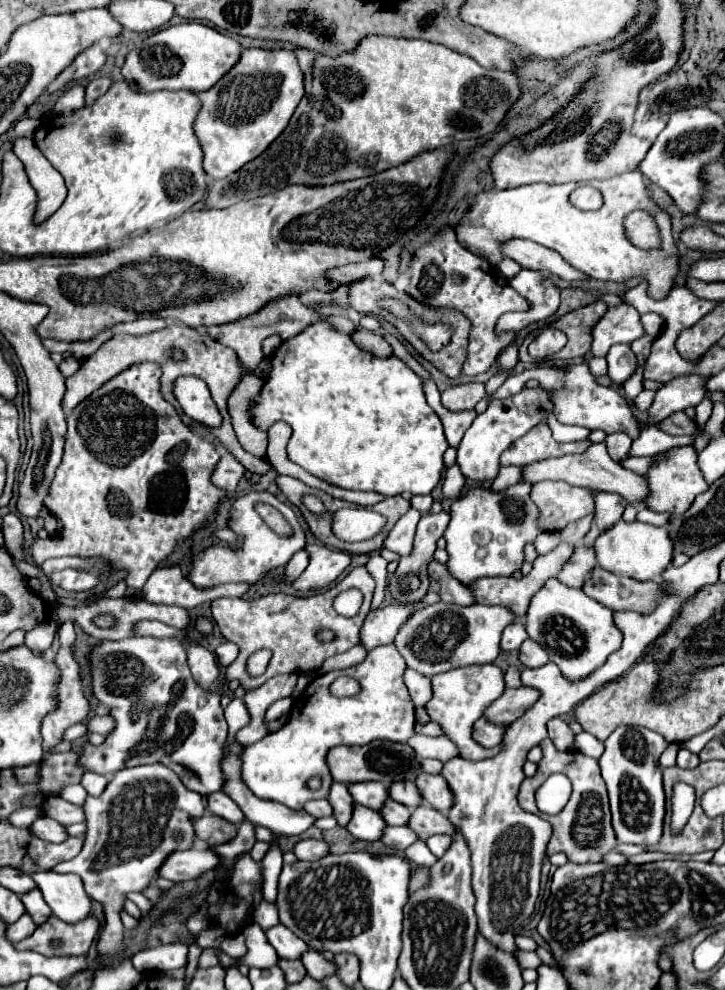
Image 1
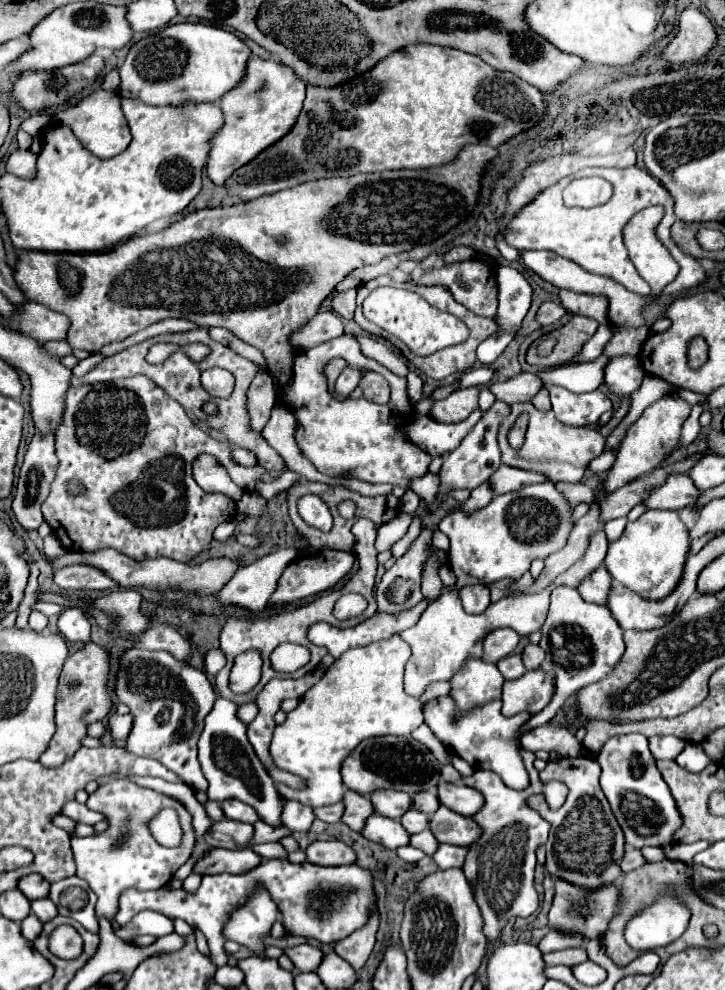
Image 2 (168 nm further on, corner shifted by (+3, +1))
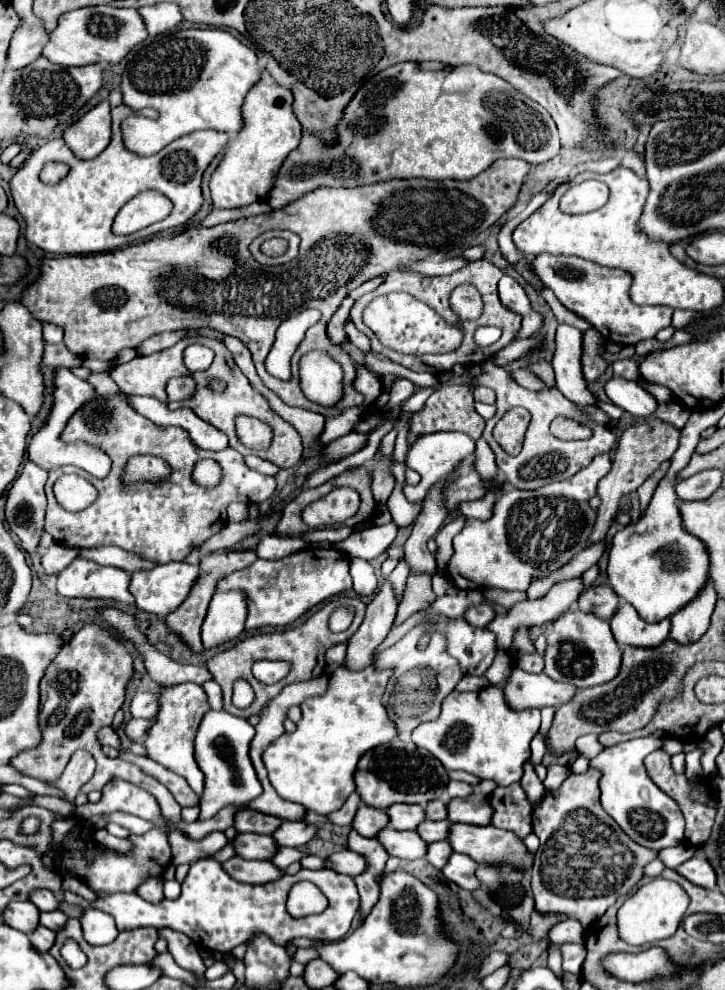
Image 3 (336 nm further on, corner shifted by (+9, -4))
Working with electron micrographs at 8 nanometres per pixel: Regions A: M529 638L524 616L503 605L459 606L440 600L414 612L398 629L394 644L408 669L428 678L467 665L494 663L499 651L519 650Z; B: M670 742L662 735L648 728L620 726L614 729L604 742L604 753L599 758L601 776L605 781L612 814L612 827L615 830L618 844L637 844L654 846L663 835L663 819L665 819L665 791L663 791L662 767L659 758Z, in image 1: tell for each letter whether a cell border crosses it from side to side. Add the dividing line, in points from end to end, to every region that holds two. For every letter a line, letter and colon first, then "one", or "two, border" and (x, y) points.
A: two, border (523, 622), (511, 622), (501, 632), (499, 639), (500, 650)
B: one

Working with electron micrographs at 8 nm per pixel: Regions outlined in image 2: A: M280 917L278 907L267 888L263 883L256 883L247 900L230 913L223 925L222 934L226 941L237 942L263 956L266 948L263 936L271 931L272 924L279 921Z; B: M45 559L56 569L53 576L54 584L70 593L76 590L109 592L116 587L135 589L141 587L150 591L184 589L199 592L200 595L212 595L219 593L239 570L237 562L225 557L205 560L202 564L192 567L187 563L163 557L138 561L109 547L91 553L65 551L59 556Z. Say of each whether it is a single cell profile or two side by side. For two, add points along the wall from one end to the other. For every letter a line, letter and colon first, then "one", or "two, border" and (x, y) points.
A: one
B: two, border (56, 570), (64, 565), (74, 563), (91, 565), (101, 569), (117, 586)

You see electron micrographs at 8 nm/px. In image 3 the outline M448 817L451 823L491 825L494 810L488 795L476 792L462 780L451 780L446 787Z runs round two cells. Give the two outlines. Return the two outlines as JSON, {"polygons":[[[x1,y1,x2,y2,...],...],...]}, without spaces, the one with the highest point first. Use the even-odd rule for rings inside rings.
{"polygons":[[[451,780,446,787,446,797,448,799,466,798,472,795,473,792,475,792,475,788,462,780]],[[476,791,466,798,448,799,447,809,451,823,477,826,491,825,494,813,489,796]]]}

